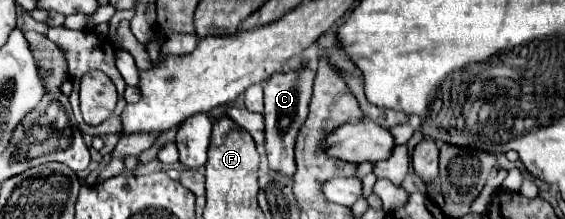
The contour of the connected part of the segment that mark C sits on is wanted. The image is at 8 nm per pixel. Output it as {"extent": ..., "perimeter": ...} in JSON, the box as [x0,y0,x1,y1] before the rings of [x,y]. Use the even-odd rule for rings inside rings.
{"extent":[264,67,314,175],"perimeter":[[[300,67],[298,71],[290,73],[276,73],[272,79],[264,85],[264,147],[268,155],[268,167],[270,171],[278,171],[282,175],[294,175],[294,141],[298,135],[298,129],[302,127],[302,121],[308,117],[308,103],[312,95],[312,81],[314,71],[310,67]]]}

